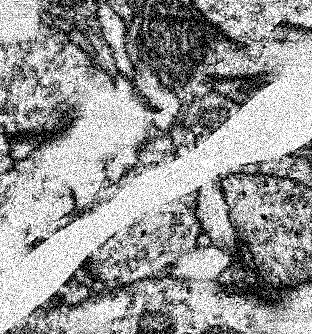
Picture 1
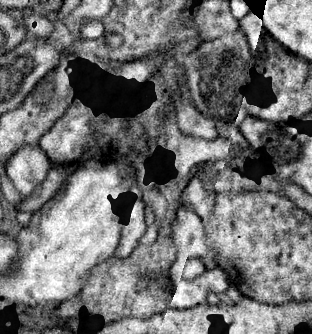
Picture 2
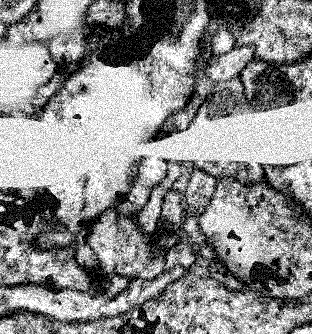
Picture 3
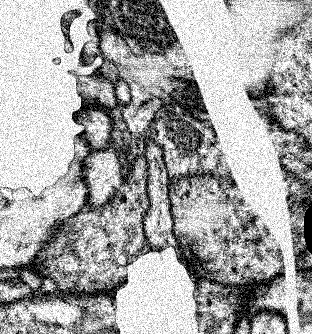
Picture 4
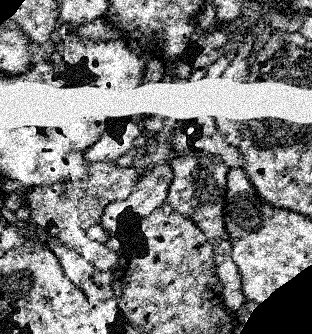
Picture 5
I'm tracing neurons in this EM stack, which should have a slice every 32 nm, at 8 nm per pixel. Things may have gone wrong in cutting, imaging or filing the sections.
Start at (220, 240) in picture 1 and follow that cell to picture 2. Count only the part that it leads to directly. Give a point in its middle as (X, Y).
(189, 231)

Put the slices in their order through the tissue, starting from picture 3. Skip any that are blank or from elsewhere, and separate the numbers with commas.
3, 2, 5, 4, 1

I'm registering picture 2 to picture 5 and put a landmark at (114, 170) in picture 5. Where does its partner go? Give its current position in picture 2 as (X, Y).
(151, 244)

